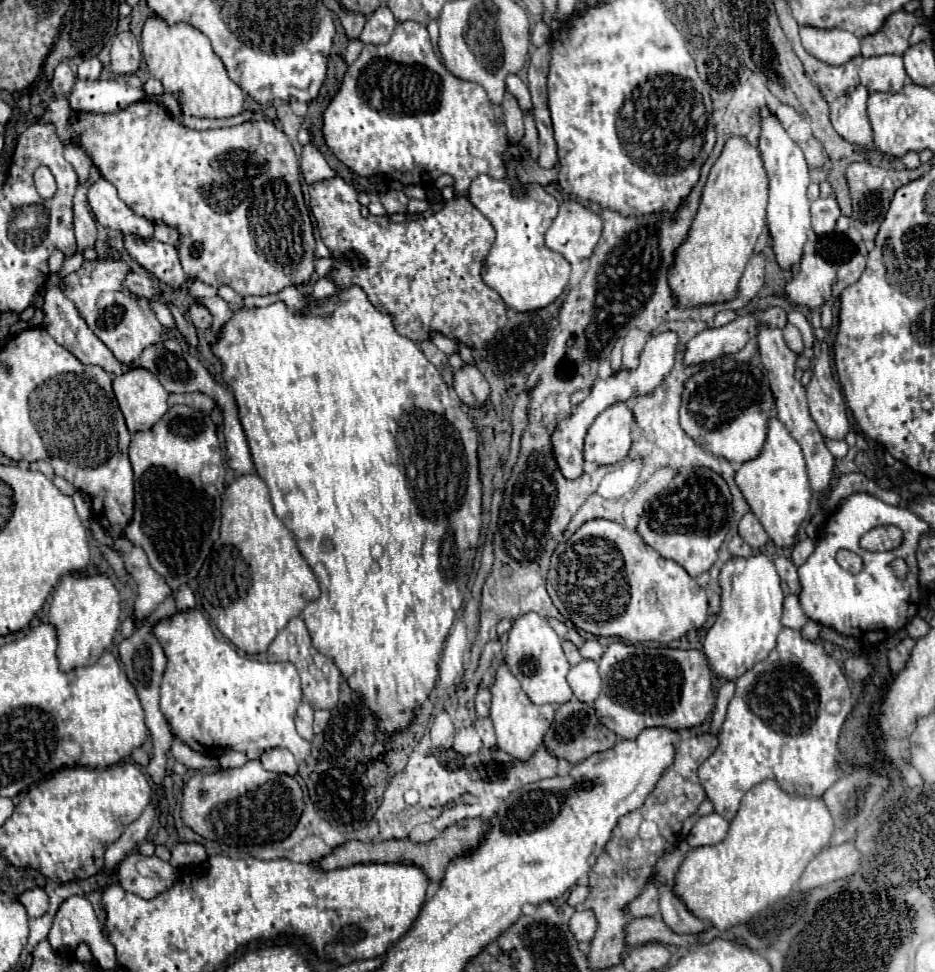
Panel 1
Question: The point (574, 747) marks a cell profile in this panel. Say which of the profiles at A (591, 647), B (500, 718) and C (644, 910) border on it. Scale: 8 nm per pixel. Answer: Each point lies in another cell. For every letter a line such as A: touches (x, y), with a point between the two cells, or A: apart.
A: apart
B: touches (547, 731)
C: apart

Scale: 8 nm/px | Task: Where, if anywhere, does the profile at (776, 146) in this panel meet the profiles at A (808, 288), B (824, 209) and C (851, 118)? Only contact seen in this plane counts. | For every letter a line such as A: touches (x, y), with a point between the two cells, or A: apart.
A: touches (799, 261)
B: touches (810, 217)
C: apart

